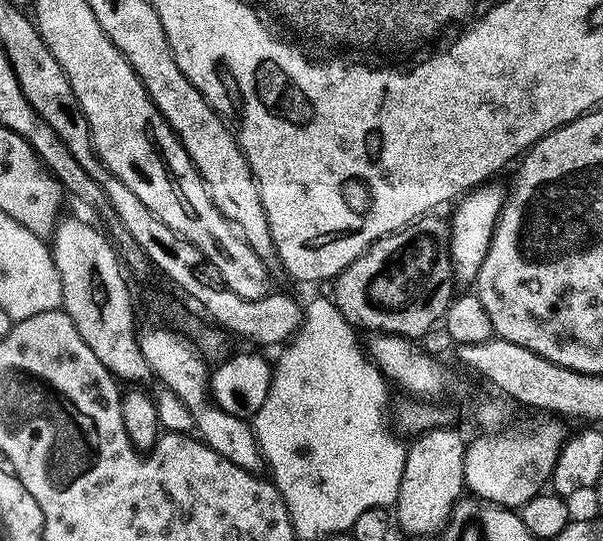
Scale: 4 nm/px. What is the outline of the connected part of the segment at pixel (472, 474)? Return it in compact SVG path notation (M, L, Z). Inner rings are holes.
M543 417L535 431L479 433L466 444L464 453L464 484L474 498L484 499L502 507L520 509L533 496L548 486L551 471L564 445L565 434L558 418Z

